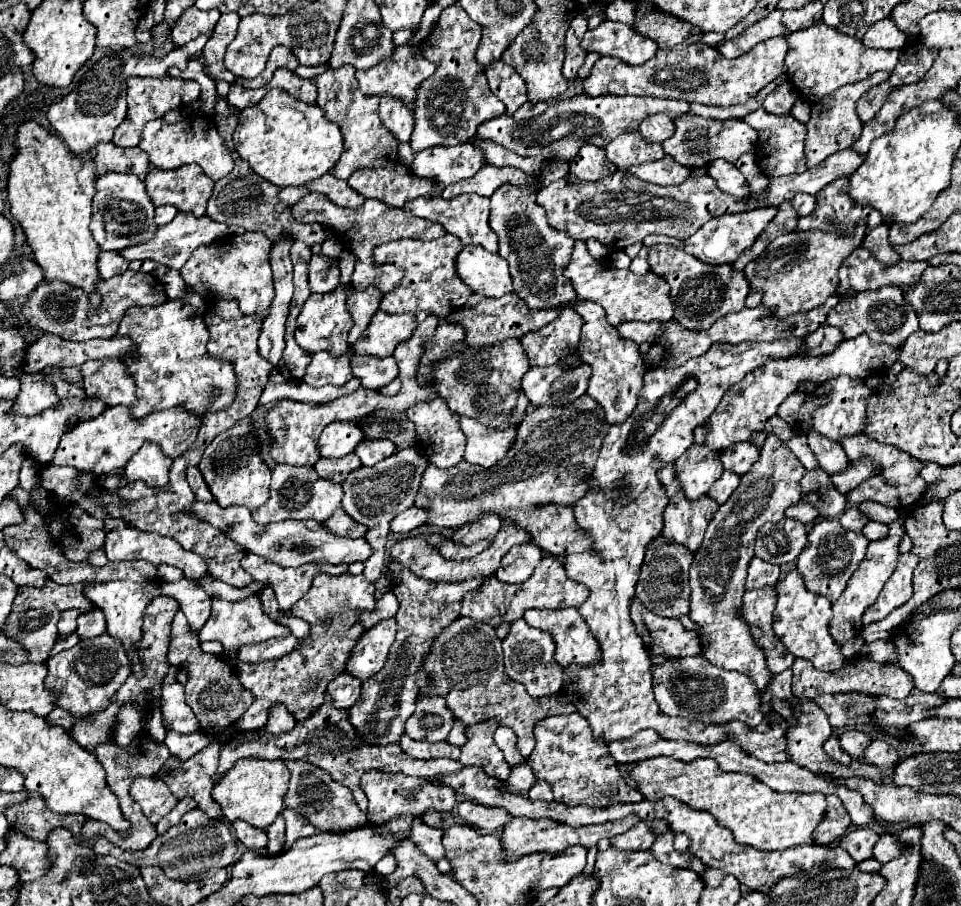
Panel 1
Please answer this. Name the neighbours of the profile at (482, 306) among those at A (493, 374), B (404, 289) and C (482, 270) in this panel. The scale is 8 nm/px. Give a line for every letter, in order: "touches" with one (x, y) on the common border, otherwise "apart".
A: touches (471, 344)
B: touches (462, 305)
C: touches (491, 296)

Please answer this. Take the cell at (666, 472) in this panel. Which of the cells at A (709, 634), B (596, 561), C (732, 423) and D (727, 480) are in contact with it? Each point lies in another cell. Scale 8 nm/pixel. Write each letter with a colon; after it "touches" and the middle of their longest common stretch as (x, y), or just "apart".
A: touches (706, 529)
B: touches (665, 493)
C: apart
D: touches (714, 499)

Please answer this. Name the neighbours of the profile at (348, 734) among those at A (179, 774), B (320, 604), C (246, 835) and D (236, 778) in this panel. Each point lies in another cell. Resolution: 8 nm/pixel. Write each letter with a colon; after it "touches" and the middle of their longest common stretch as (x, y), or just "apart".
A: touches (214, 773)
B: touches (314, 711)
C: apart
D: touches (247, 759)

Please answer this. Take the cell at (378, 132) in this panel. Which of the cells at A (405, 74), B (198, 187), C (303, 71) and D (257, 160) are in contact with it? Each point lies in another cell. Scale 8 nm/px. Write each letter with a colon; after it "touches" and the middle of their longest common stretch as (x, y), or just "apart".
A: touches (360, 87)
B: apart
C: touches (322, 73)
D: touches (339, 129)

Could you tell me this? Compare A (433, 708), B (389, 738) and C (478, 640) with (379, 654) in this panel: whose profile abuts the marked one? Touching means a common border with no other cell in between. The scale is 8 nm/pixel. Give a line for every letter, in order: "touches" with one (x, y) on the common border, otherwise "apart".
A: apart
B: touches (388, 651)
C: apart

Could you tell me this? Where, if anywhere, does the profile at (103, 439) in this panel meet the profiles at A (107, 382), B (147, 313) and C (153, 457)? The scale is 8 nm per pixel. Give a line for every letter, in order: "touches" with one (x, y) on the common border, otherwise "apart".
A: touches (118, 405)
B: touches (161, 410)
C: touches (142, 445)

